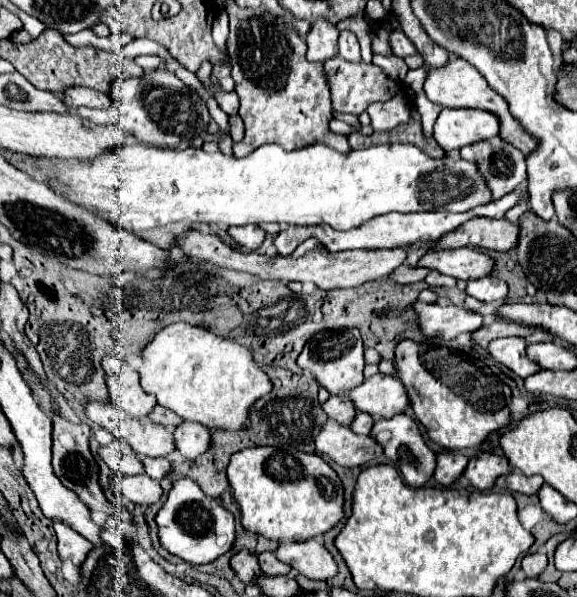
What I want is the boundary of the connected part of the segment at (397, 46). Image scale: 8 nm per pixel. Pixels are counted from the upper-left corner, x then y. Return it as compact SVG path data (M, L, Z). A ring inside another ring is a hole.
M401 28L391 32L389 42L391 42L391 50L393 50L393 54L399 56L399 58L405 58L405 56L411 56L411 54L417 54L417 48L413 46L411 40L407 40L407 36L405 36L405 32L403 32Z

